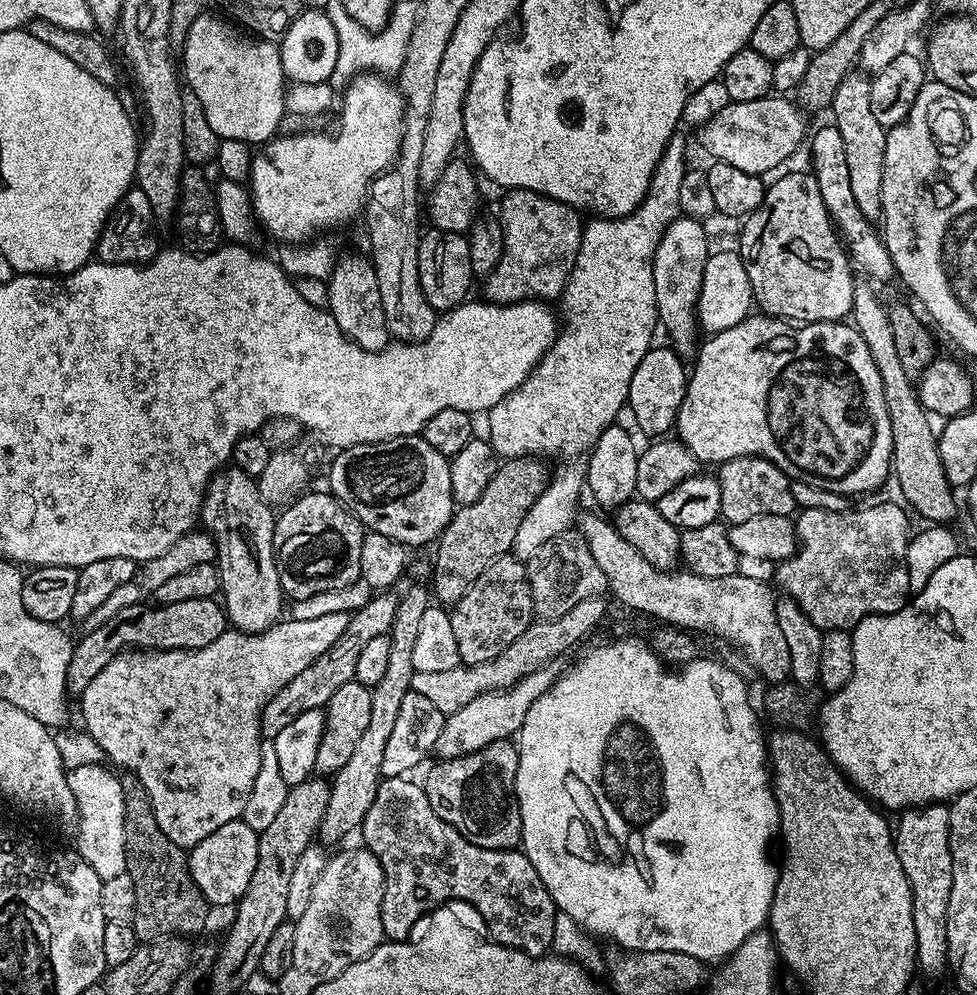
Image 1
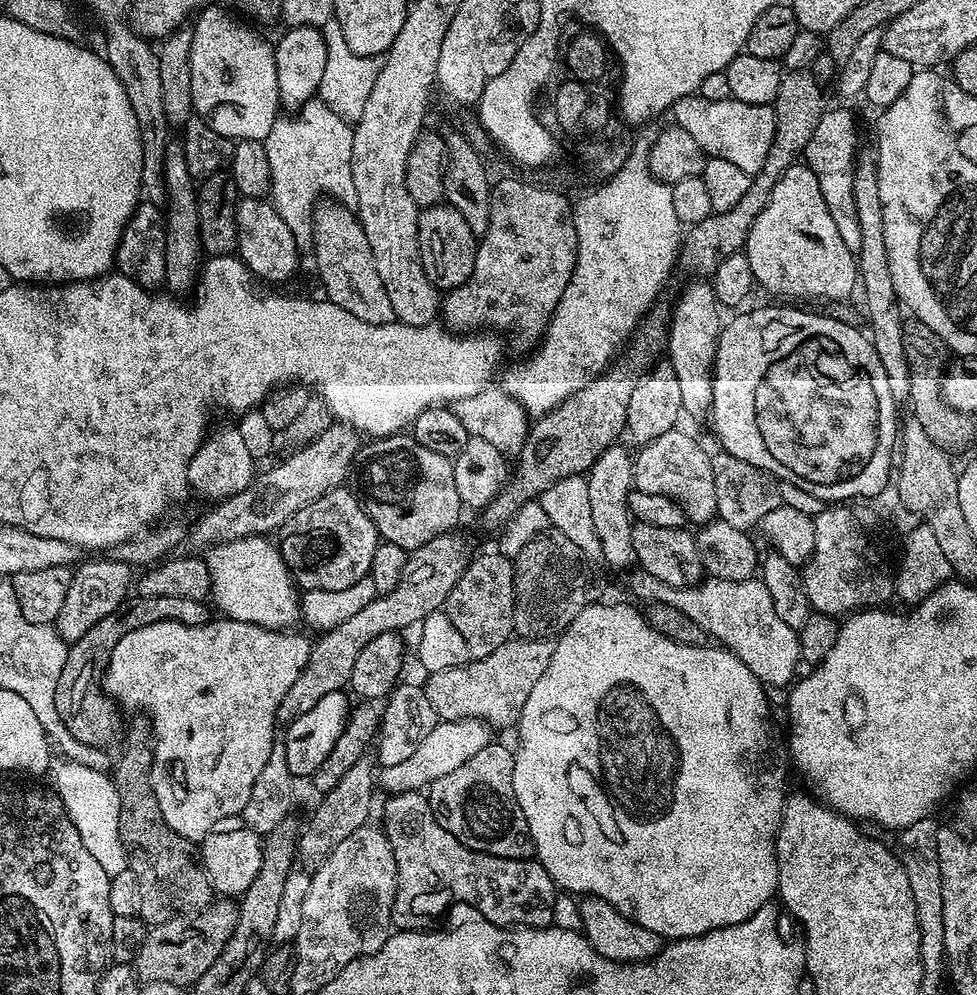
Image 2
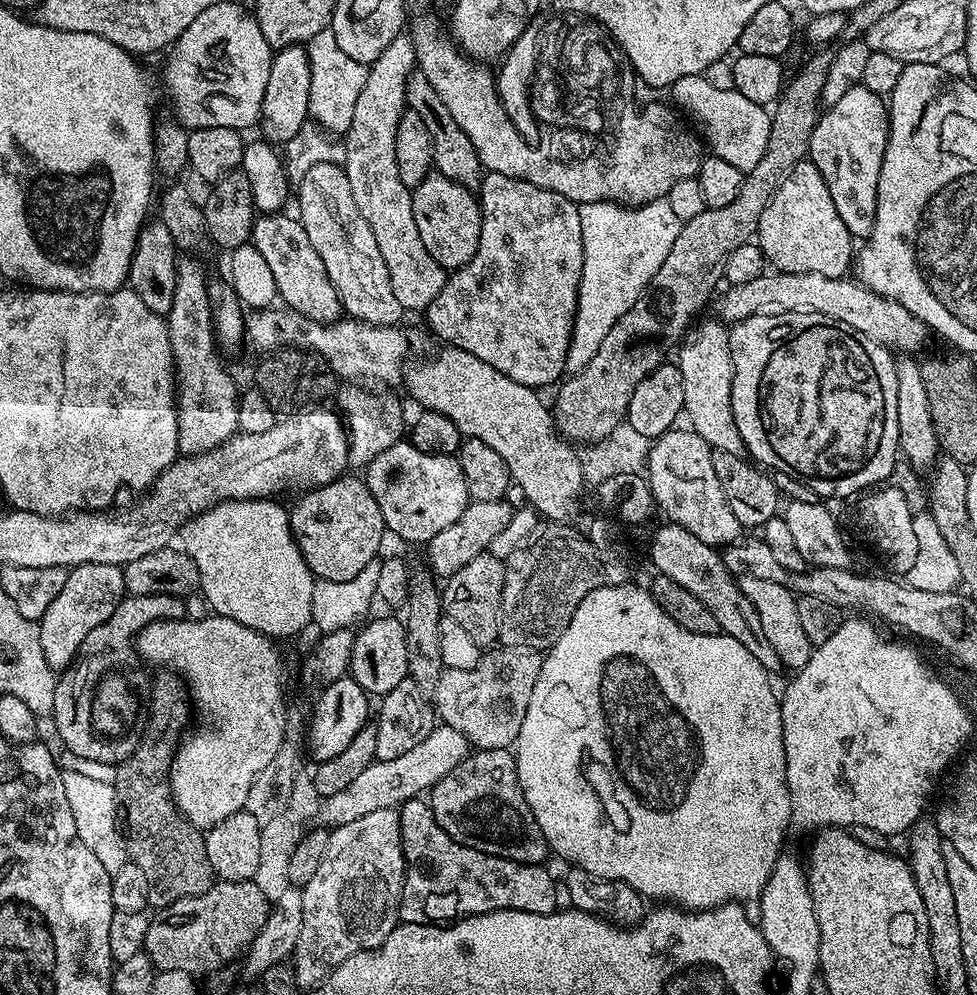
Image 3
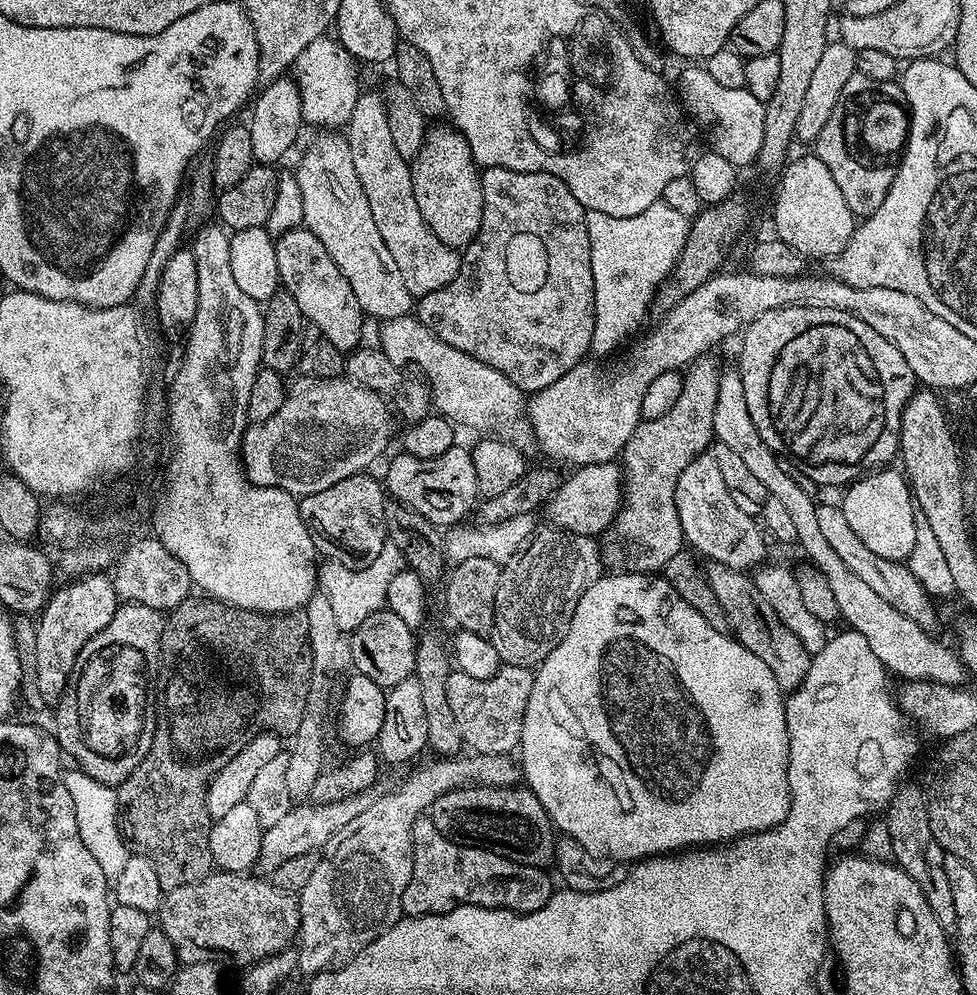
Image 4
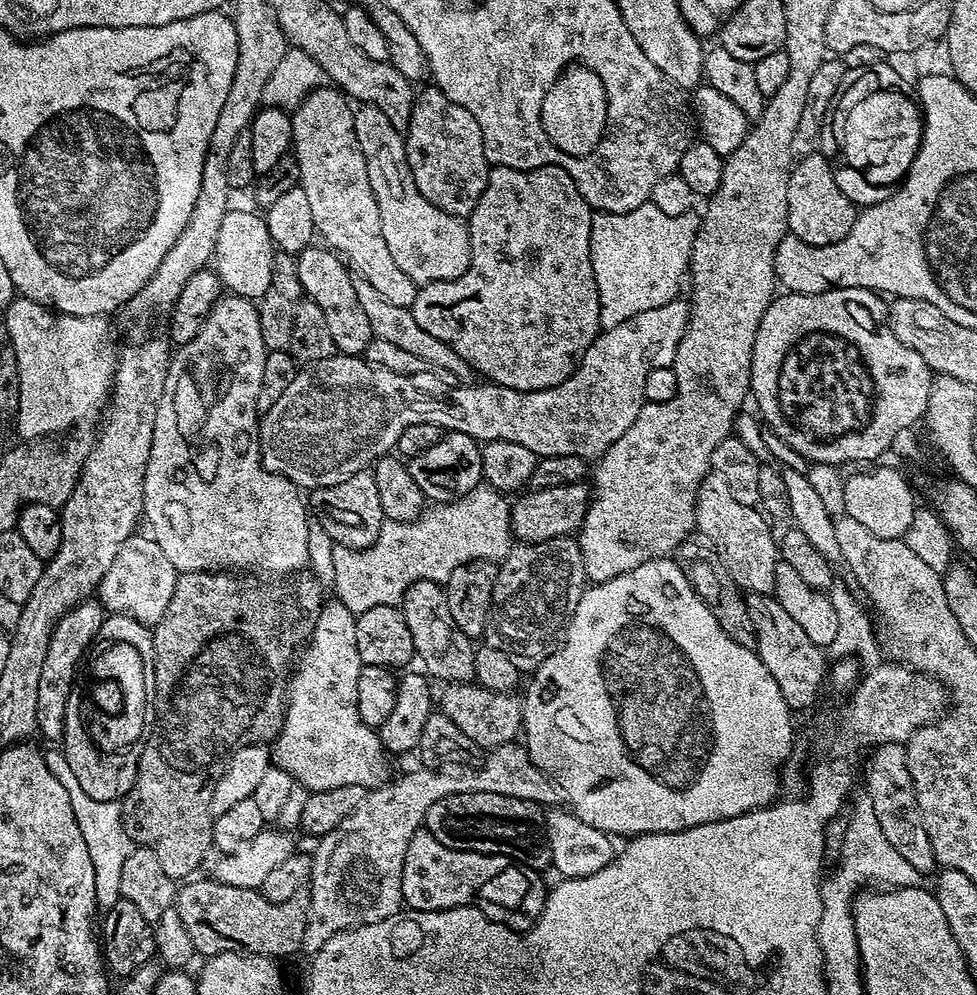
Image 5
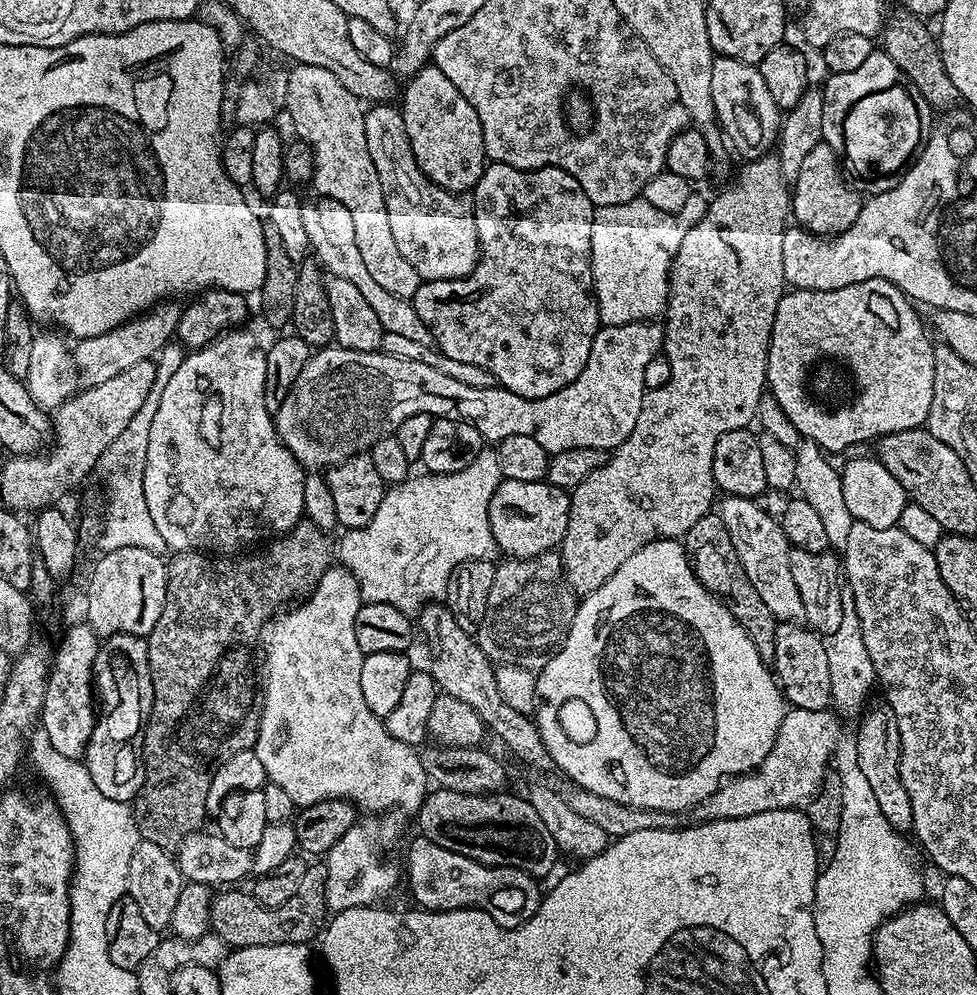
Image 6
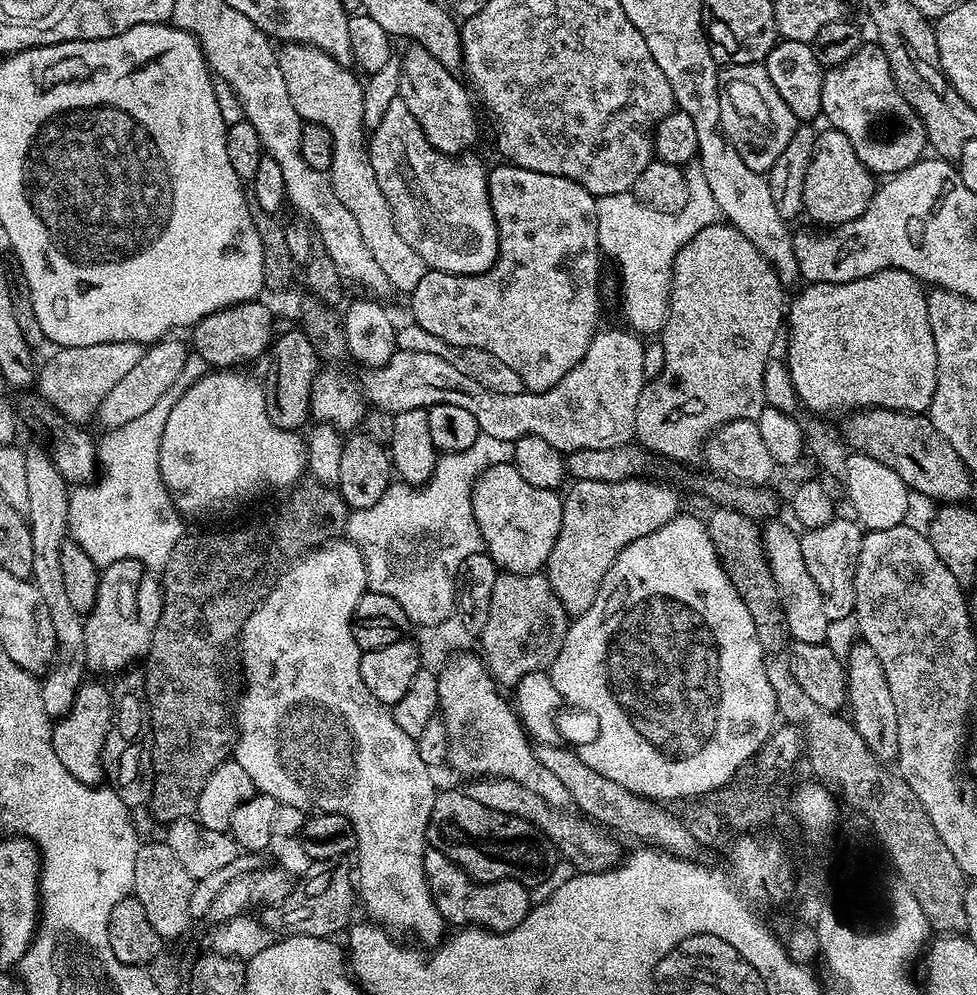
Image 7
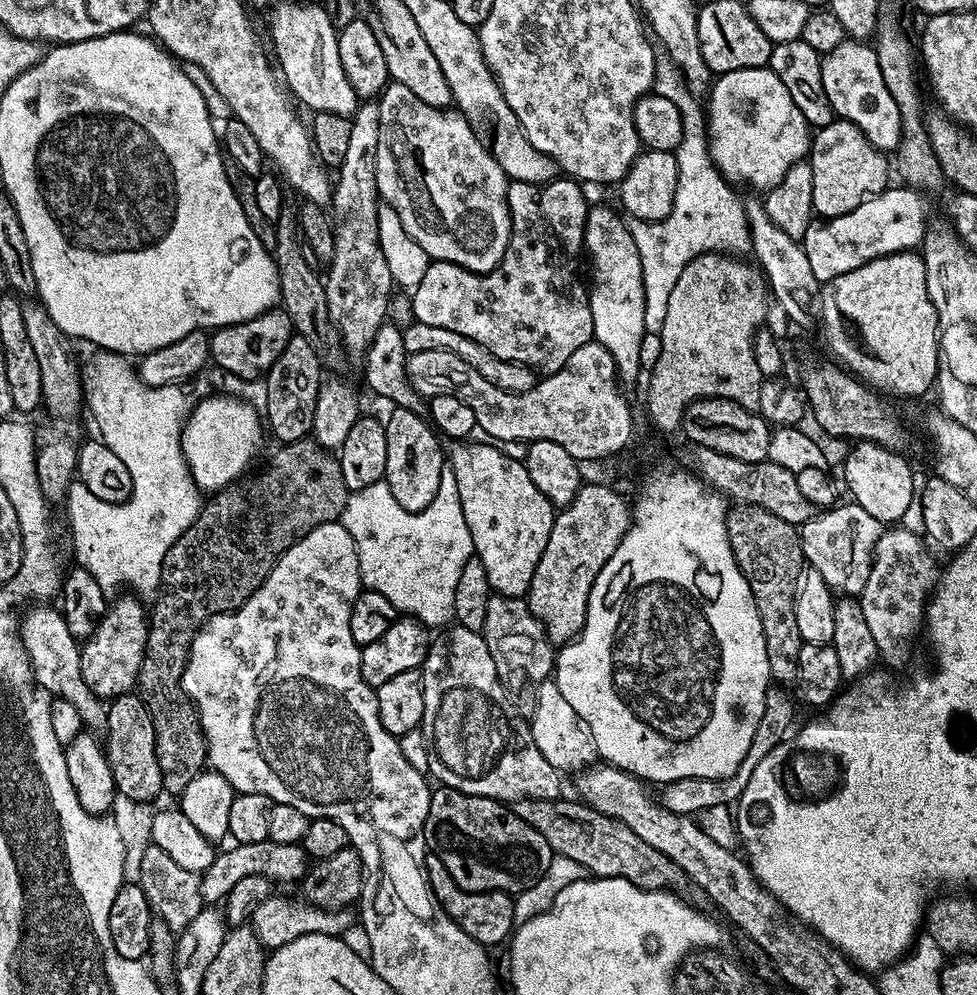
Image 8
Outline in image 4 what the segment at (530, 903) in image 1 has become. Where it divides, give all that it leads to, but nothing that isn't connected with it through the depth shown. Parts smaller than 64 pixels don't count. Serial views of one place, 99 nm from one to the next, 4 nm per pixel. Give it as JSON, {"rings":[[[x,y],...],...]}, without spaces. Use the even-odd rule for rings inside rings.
{"rings":[[[425,814],[414,822],[412,831],[412,873],[410,882],[402,894],[402,913],[409,916],[433,916],[452,908],[456,900],[476,900],[476,904],[508,904],[508,908],[540,908],[544,896],[552,896],[554,885],[548,880],[548,872],[542,868],[526,866],[510,858],[502,858],[485,848],[459,844],[448,839],[438,826],[434,826],[431,815]]]}

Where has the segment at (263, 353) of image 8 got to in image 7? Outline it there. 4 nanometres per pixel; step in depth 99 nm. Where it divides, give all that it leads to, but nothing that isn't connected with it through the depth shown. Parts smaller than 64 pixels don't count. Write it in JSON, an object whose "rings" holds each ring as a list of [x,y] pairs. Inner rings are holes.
{"rings":[[[263,299],[247,300],[235,304],[232,308],[223,308],[220,312],[206,314],[190,329],[190,348],[216,370],[228,370],[233,366],[248,366],[251,360],[259,358],[269,351],[274,340],[272,332],[272,312],[263,304]]]}

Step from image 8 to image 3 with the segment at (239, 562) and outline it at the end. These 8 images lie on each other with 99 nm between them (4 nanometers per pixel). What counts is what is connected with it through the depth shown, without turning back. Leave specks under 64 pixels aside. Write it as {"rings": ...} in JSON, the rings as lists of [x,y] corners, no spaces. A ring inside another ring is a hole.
{"rings":[[[168,670],[159,671],[157,678],[153,679],[148,694],[149,717],[145,724],[145,733],[140,739],[140,745],[121,764],[115,765],[116,802],[122,813],[122,831],[124,834],[124,847],[128,849],[129,861],[137,864],[148,879],[148,902],[153,909],[159,910],[167,904],[178,902],[178,898],[190,898],[202,894],[214,883],[214,873],[210,866],[210,858],[206,858],[206,842],[204,832],[195,828],[187,818],[176,809],[172,797],[172,787],[168,781],[168,770],[172,767],[172,760],[179,742],[187,729],[188,696],[184,691],[183,683],[179,677]]]}

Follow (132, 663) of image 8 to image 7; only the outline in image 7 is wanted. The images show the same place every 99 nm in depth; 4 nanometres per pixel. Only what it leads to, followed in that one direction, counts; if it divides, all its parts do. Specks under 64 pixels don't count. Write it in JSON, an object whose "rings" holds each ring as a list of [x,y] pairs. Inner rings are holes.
{"rings":[[[119,560],[113,564],[103,565],[96,601],[83,617],[84,658],[87,667],[91,671],[93,668],[96,672],[120,674],[132,666],[127,664],[147,657],[154,626],[158,626],[163,605],[161,581],[144,568],[142,562]]]}

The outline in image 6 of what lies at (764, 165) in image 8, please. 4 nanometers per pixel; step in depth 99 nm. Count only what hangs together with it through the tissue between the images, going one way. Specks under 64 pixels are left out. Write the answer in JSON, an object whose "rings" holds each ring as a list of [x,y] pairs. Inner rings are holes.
{"rings":[[[716,56],[712,61],[710,94],[714,94],[716,119],[726,137],[727,143],[745,161],[757,160],[773,151],[780,135],[782,109],[770,98],[766,82],[755,64],[738,62],[734,58]]]}

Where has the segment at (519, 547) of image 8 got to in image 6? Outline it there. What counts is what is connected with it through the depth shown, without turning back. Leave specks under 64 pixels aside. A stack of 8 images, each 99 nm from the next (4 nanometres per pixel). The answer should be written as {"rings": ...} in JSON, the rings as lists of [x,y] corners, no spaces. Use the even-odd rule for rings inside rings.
{"rings":[[[501,480],[498,490],[494,490],[494,498],[490,498],[490,530],[494,530],[497,549],[505,557],[518,560],[553,551],[566,534],[571,501],[572,497],[565,489],[544,480]]]}

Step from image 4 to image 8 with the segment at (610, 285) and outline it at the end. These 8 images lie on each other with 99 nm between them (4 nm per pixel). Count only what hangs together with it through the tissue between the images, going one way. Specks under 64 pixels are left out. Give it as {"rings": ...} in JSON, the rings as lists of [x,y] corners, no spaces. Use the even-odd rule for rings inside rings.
{"rings":[[[666,54],[656,57],[656,77],[652,87],[655,95],[674,102],[678,114],[682,114],[682,142],[674,153],[678,166],[674,210],[670,210],[664,220],[629,219],[627,226],[634,238],[634,246],[638,246],[638,258],[642,260],[644,326],[647,331],[660,333],[662,322],[666,322],[670,293],[678,283],[678,274],[686,270],[689,262],[707,252],[751,253],[752,239],[744,204],[736,198],[733,185],[716,168],[708,149],[705,109],[689,90],[678,65]]]}

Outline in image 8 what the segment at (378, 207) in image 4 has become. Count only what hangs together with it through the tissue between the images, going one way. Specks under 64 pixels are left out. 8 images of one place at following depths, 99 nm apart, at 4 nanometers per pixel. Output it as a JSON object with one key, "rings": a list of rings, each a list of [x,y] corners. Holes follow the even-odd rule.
{"rings":[[[389,83],[388,87],[379,93],[378,103],[382,114],[382,126],[378,126],[378,190],[381,201],[391,206],[398,214],[398,218],[402,218],[402,226],[406,226],[406,234],[410,234],[410,238],[414,238],[414,242],[418,242],[418,246],[422,246],[422,250],[426,250],[429,261],[450,262],[471,272],[494,270],[504,257],[508,240],[512,237],[512,215],[508,209],[510,181],[500,163],[493,158],[489,145],[485,141],[483,144],[476,137],[477,129],[459,110],[445,110],[430,106],[426,102],[422,102],[422,98],[416,98],[413,91],[401,84]]]}

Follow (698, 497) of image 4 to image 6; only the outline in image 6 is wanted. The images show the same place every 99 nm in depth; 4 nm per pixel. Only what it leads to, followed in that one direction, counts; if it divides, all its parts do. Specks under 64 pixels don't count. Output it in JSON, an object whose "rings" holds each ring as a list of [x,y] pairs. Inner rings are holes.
{"rings":[[[728,496],[722,500],[718,504],[718,514],[730,534],[730,542],[738,554],[748,587],[758,590],[762,602],[766,602],[770,614],[774,614],[777,621],[803,621],[802,594],[798,594],[798,586],[794,586],[794,574],[790,572],[790,545],[779,519],[759,508],[756,505],[759,503],[747,496]]]}

